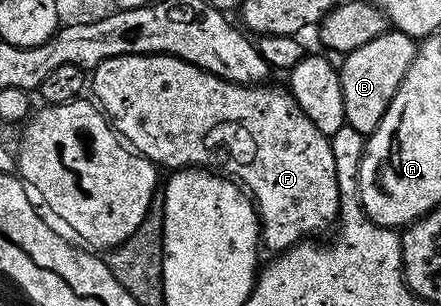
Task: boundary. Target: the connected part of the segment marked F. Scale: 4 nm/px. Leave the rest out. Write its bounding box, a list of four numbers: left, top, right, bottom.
[90,54,340,252]

